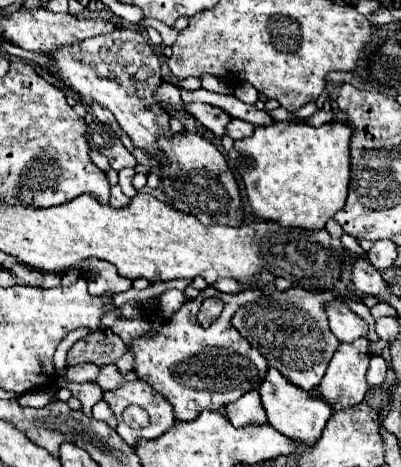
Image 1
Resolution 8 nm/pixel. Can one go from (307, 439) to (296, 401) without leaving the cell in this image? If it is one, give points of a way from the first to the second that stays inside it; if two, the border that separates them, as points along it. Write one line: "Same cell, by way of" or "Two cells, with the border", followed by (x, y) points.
Same cell, by way of (303, 420)

